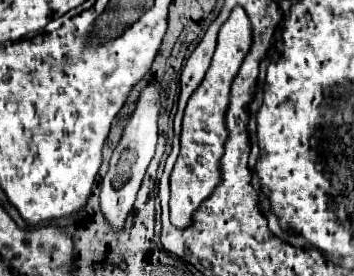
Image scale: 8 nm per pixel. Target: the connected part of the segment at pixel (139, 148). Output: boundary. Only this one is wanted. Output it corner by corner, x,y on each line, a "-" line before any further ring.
147,87
139,101
137,101
137,109
131,117
131,121
125,125
123,137
119,141
119,145
113,151
111,157
111,167
109,173
103,177
101,181
101,213
105,217
105,221
113,227
113,231
121,231
125,225
127,215
133,209
137,191
141,187
145,169
149,165
149,161
153,159
155,153
155,145
157,145
157,115
159,115
159,89
157,87

